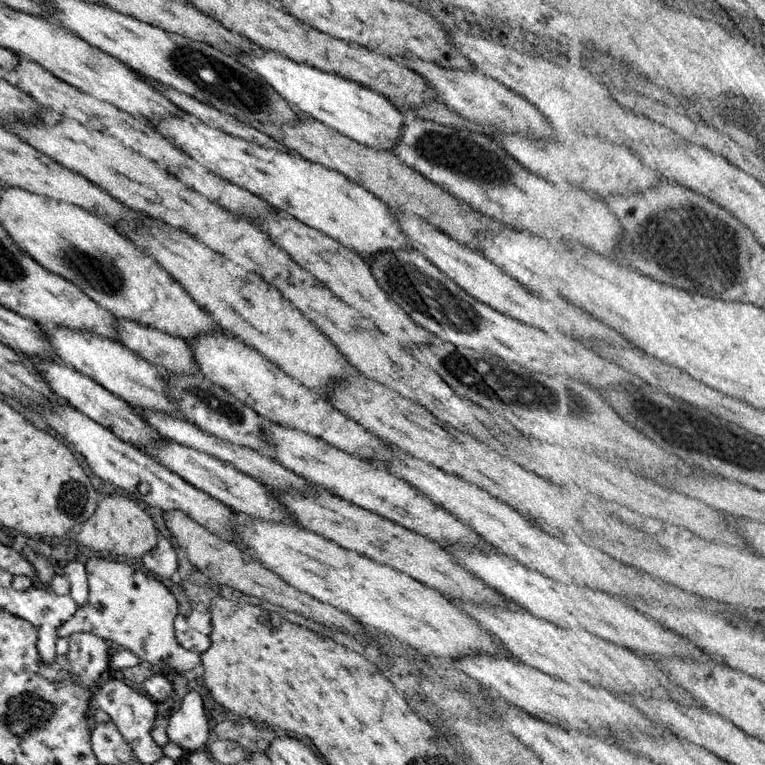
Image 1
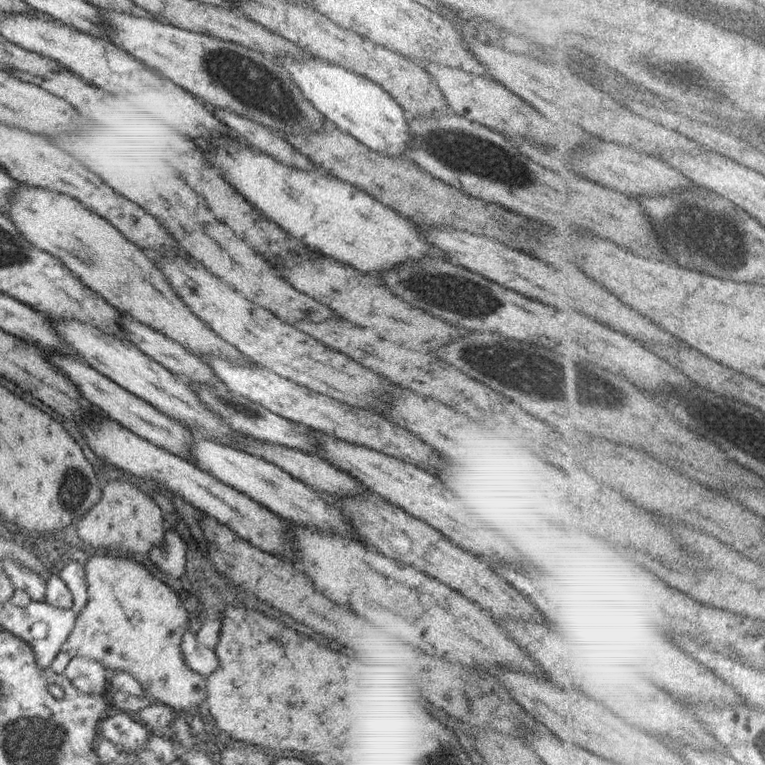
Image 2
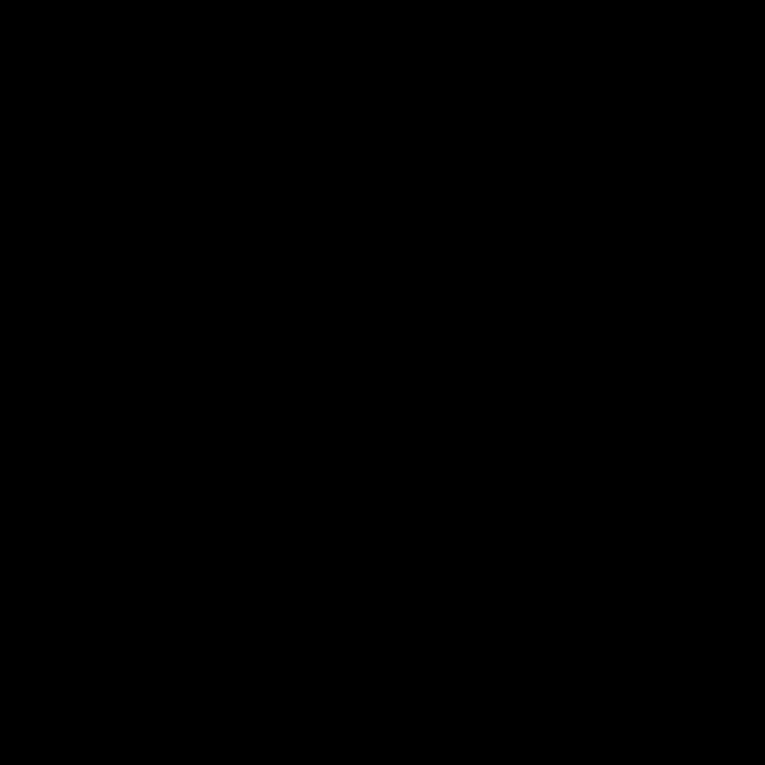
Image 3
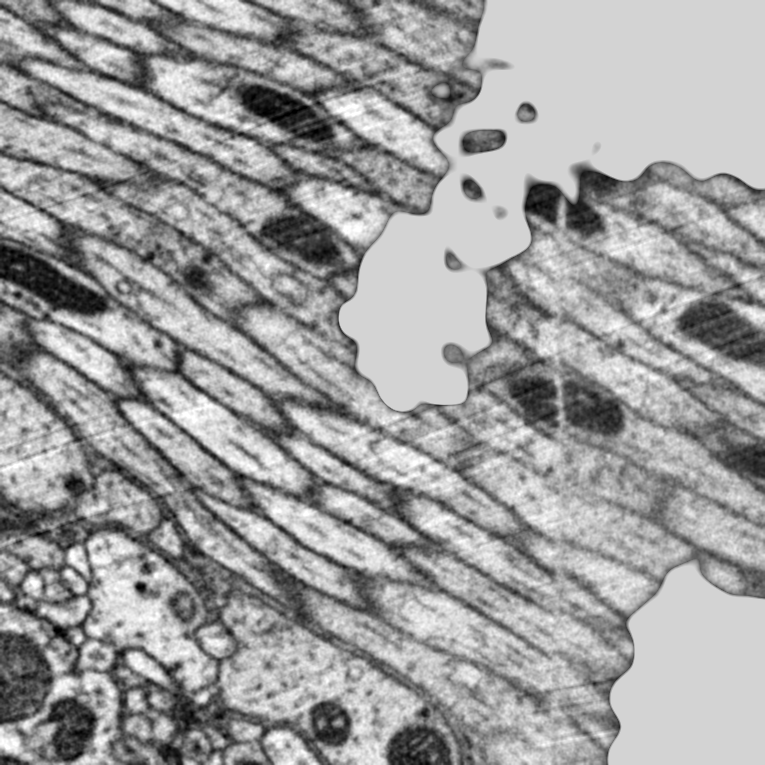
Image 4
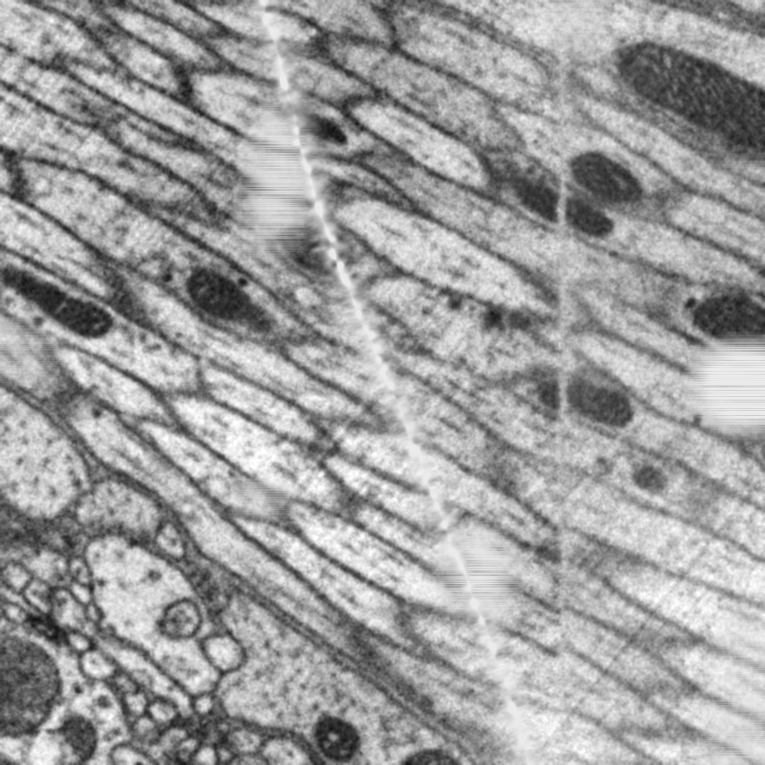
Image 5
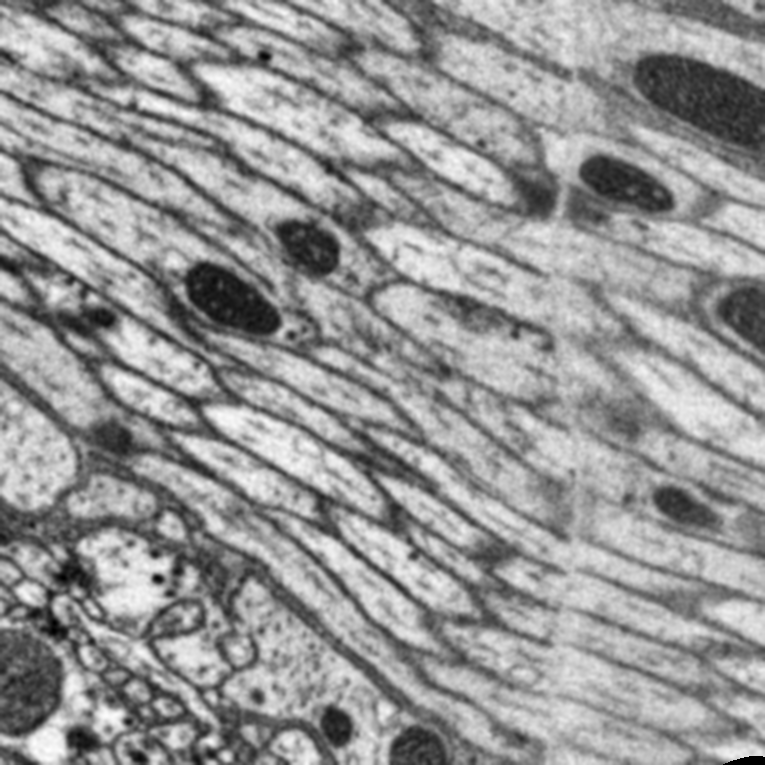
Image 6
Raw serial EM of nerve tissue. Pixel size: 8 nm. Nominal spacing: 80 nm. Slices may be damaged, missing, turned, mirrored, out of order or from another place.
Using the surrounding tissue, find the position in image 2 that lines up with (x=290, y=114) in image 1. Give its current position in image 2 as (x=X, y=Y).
(x=295, y=108)

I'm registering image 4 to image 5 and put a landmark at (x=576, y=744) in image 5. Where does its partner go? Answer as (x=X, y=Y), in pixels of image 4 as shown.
(x=567, y=743)

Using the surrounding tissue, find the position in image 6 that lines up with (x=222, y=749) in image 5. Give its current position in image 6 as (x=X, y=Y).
(x=232, y=747)

